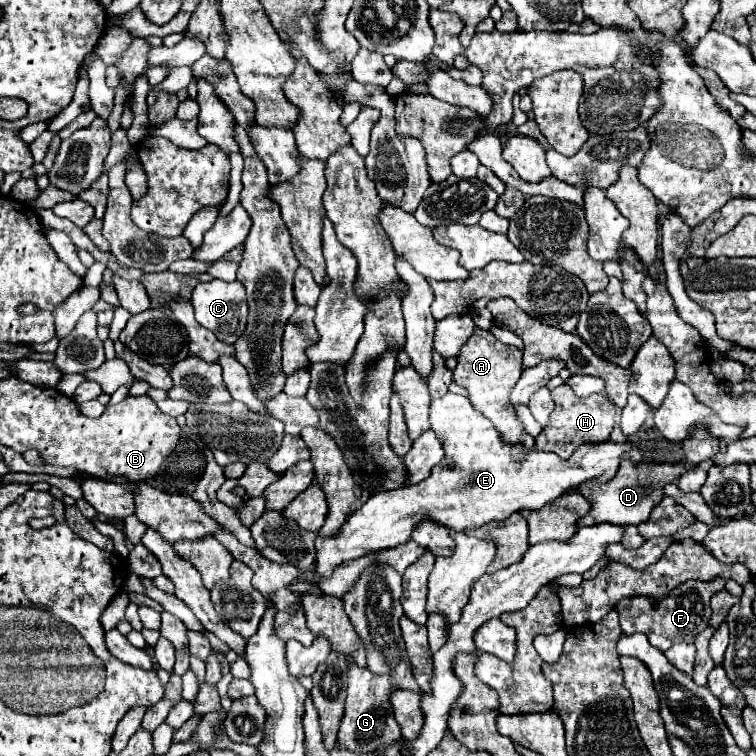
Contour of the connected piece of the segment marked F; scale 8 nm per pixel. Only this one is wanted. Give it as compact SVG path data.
M718 576L708 582L696 582L696 580L684 582L684 584L680 584L680 588L672 590L672 596L668 596L664 600L652 600L646 596L624 598L616 604L622 630L626 636L636 634L636 632L646 634L648 642L662 652L666 652L672 644L680 644L680 642L690 644L704 628L708 628L708 620L712 614L710 598L712 598L712 594L716 594L722 588L724 588L724 578Z

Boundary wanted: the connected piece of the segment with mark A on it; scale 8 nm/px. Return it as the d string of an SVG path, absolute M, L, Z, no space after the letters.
M476 328L476 336L464 344L458 354L458 366L454 368L454 382L468 390L468 398L476 410L480 410L488 420L492 420L494 428L500 432L506 444L522 444L524 448L534 448L534 438L524 432L522 424L516 418L516 412L508 404L510 390L516 386L522 374L522 352L514 346L502 344L488 330Z

